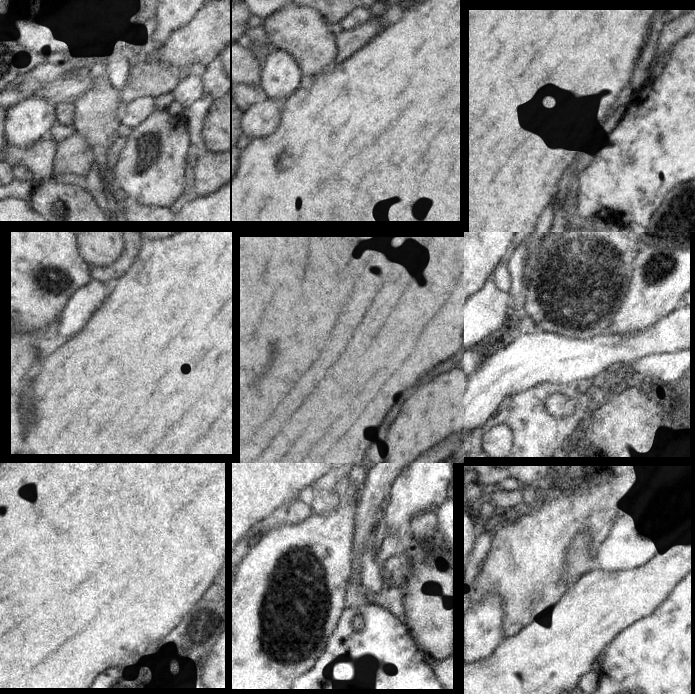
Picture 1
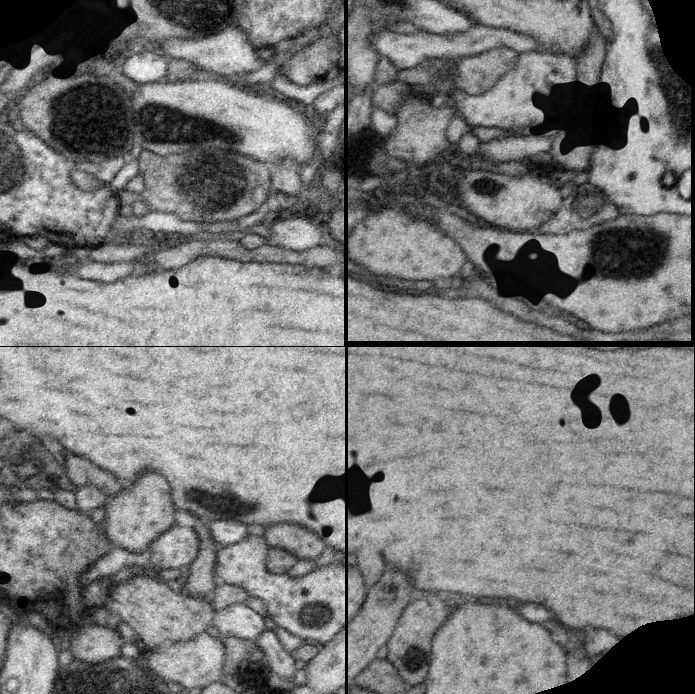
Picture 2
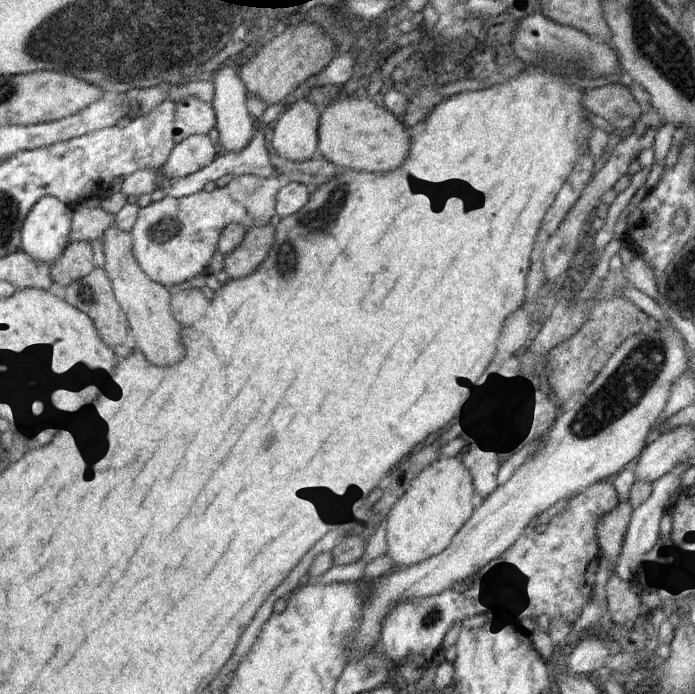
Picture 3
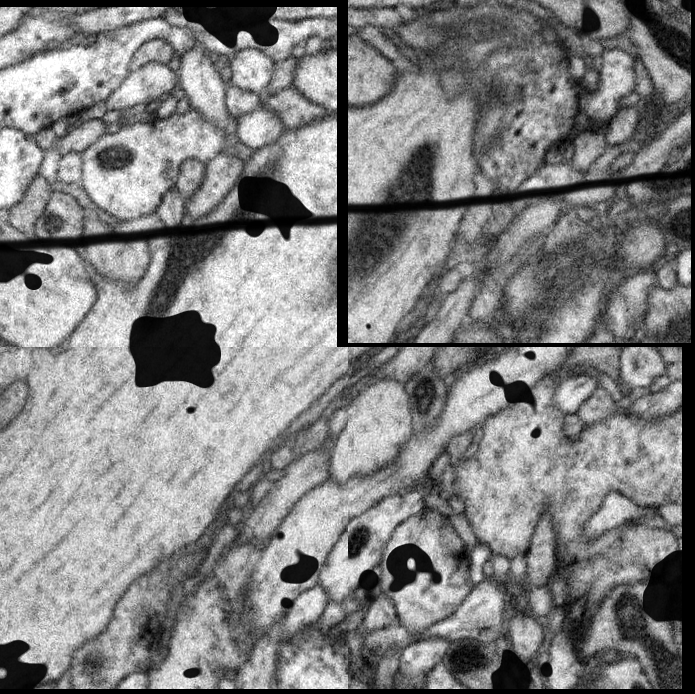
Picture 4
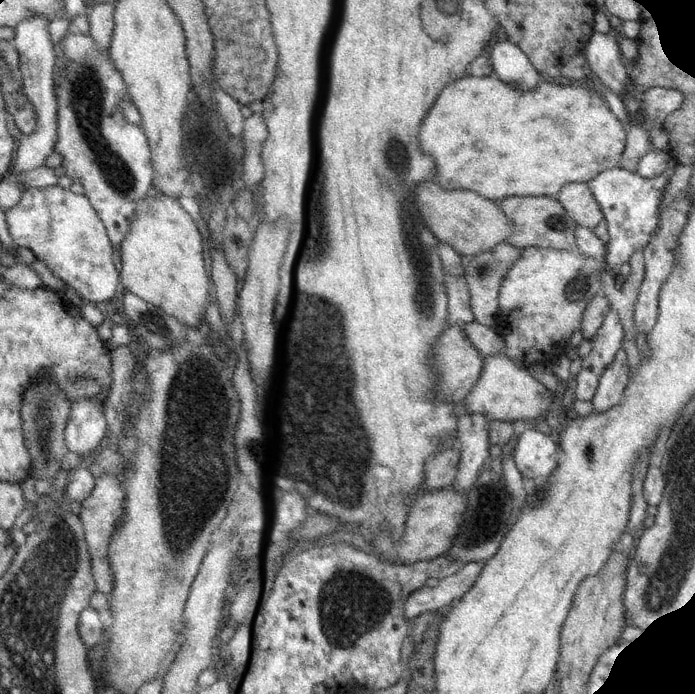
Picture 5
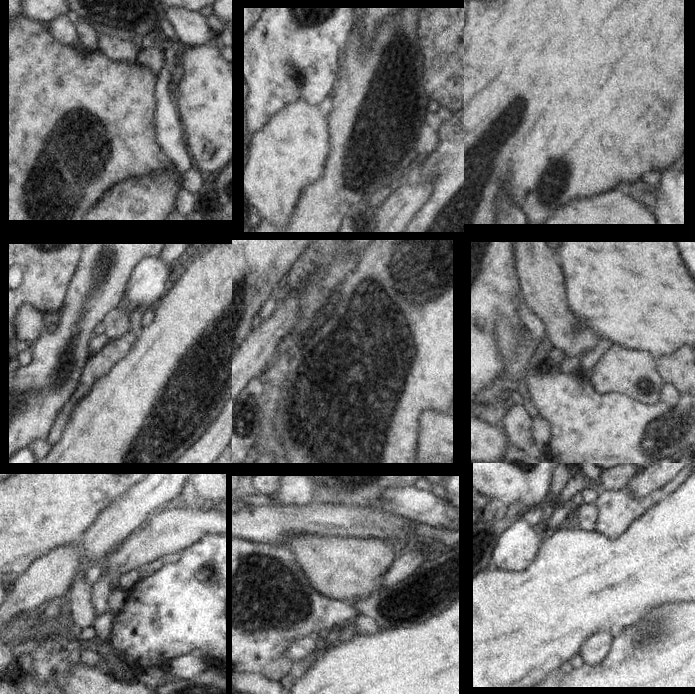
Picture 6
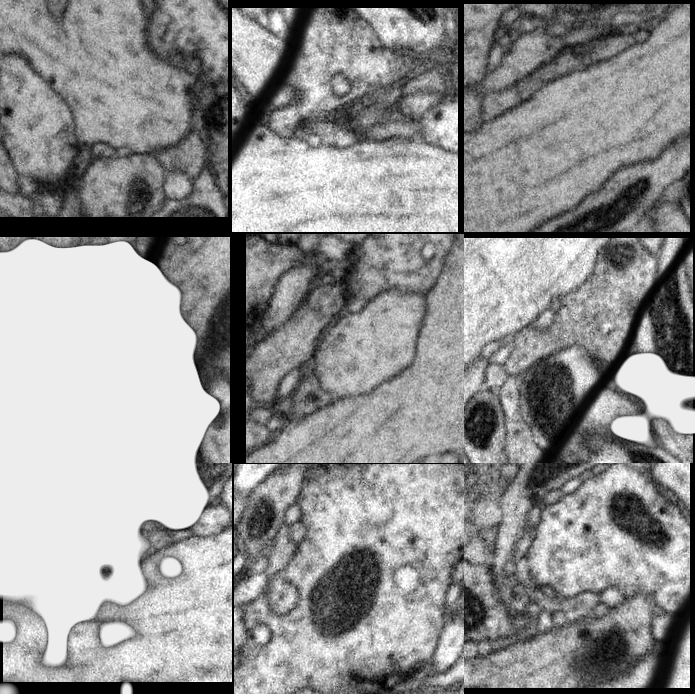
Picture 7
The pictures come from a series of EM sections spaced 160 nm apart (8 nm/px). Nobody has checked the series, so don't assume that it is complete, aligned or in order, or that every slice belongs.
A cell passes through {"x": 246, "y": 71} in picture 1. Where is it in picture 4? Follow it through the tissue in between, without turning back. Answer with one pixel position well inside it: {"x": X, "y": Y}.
{"x": 293, "y": 109}

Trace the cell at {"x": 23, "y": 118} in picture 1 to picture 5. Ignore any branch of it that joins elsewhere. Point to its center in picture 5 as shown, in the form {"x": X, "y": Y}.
{"x": 628, "y": 203}

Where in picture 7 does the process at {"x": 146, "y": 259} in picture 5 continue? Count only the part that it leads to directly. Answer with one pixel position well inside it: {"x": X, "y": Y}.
{"x": 365, "y": 346}

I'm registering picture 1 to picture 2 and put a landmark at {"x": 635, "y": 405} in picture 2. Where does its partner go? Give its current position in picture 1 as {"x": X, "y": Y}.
{"x": 164, "y": 537}

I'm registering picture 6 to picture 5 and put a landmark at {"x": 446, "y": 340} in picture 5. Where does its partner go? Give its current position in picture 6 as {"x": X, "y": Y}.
{"x": 496, "y": 429}

